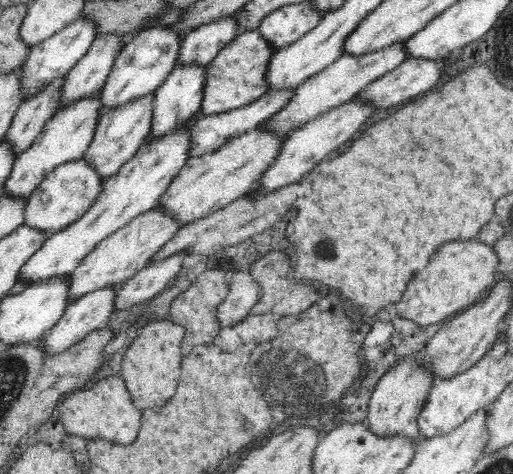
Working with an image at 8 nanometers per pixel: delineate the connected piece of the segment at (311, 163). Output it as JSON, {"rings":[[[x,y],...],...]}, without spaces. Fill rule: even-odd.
{"rings":[[[354,97],[344,104],[320,114],[318,118],[303,124],[299,130],[288,135],[288,140],[281,144],[279,153],[275,156],[272,164],[256,178],[252,190],[248,193],[272,192],[272,190],[279,190],[284,186],[293,184],[293,182],[309,177],[319,162],[324,160],[332,150],[351,140],[362,127],[362,123],[374,113],[374,109],[371,104],[356,101]]]}

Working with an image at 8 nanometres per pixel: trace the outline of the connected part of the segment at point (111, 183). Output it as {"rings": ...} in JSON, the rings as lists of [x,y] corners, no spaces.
{"rings":[[[198,110],[196,118],[192,122],[188,122],[188,125],[180,126],[180,130],[176,131],[176,134],[172,134],[168,138],[152,139],[152,141],[146,141],[140,146],[136,154],[126,164],[123,164],[122,168],[116,174],[104,180],[100,194],[97,194],[92,206],[79,219],[76,219],[76,222],[69,224],[61,231],[53,233],[50,238],[47,238],[41,244],[41,247],[33,255],[28,257],[28,260],[20,267],[17,280],[27,282],[27,286],[30,287],[31,285],[38,284],[38,282],[47,282],[50,278],[60,277],[62,274],[71,275],[76,266],[84,260],[84,256],[88,256],[104,238],[115,233],[122,226],[126,226],[136,216],[140,216],[140,214],[144,214],[144,212],[148,212],[148,210],[156,207],[161,194],[164,194],[172,179],[190,158],[190,128],[193,122],[202,116],[202,112]]]}

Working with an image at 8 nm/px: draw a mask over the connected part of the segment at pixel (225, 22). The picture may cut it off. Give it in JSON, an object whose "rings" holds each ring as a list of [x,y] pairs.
{"rings":[[[233,15],[186,33],[182,36],[177,64],[205,67],[240,32]]]}

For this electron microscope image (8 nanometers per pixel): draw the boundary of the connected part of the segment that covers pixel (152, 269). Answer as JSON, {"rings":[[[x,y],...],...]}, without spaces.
{"rings":[[[187,252],[172,254],[164,260],[152,262],[146,268],[139,270],[132,278],[118,287],[114,306],[115,310],[128,310],[130,307],[147,303],[156,294],[161,293],[168,282],[181,269]]]}

